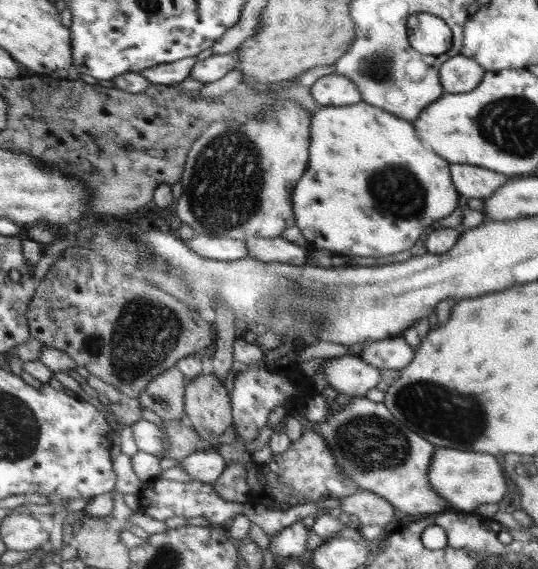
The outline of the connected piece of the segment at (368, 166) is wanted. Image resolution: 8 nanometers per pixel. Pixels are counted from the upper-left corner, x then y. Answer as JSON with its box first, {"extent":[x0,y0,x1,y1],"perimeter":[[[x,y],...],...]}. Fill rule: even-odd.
{"extent":[292,101,461,256],"perimeter":[[[360,101],[356,104],[348,104],[344,106],[323,106],[318,112],[312,114],[310,125],[310,144],[308,164],[304,174],[295,184],[292,195],[292,212],[294,215],[294,225],[304,235],[306,241],[312,242],[315,250],[325,249],[333,252],[352,252],[350,256],[388,256],[388,254],[396,254],[396,252],[404,252],[412,249],[419,240],[422,233],[435,221],[438,221],[454,212],[459,206],[459,196],[461,195],[456,187],[452,184],[449,166],[451,165],[443,156],[436,154],[428,144],[416,136],[415,125],[411,121],[407,121],[397,117],[391,112],[386,112],[381,108],[372,106],[367,102]]]}

